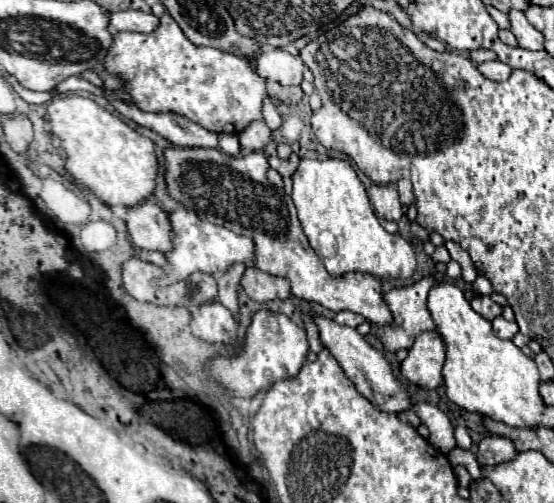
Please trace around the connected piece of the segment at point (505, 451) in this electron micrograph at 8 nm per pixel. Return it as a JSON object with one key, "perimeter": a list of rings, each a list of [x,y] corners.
{"perimeter":[[[486,436],[478,444],[478,452],[476,452],[476,460],[480,466],[496,466],[508,462],[514,456],[516,456],[516,448],[508,438],[502,436]]]}

